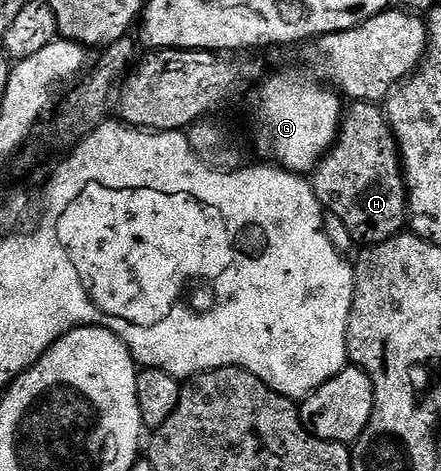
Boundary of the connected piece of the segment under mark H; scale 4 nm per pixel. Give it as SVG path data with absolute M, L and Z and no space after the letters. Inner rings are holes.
M356 101L345 106L342 123L338 127L338 139L313 170L312 184L323 210L336 215L336 219L341 219L359 246L369 247L384 243L389 237L397 237L407 224L408 198L398 156L398 142L394 140L390 124L386 122L385 112L377 104Z

